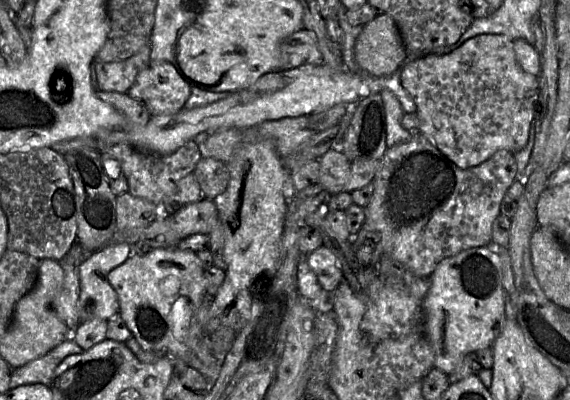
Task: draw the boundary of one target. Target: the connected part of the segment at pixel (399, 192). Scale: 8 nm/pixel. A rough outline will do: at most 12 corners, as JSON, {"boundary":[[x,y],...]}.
{"boundary":[[421,133],[379,161],[364,223],[416,276],[492,243],[516,179]]}

